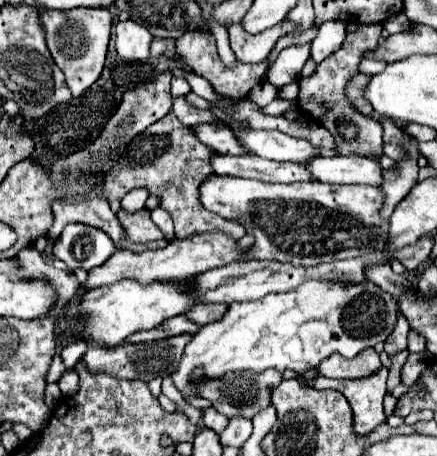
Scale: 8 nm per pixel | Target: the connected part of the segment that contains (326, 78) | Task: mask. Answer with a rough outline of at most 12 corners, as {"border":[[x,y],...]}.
{"border":[[382,24],[348,32],[300,88],[298,108],[334,136],[338,156],[384,156],[382,126],[344,100]]}

